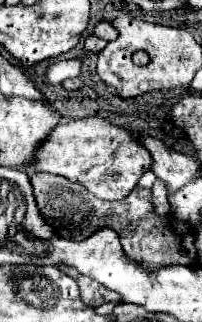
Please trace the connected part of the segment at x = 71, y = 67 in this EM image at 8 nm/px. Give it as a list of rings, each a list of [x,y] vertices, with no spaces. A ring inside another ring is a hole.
[[[59,60],[51,64],[45,70],[45,82],[49,84],[61,84],[67,78],[75,78],[81,74],[81,62],[79,60]]]

